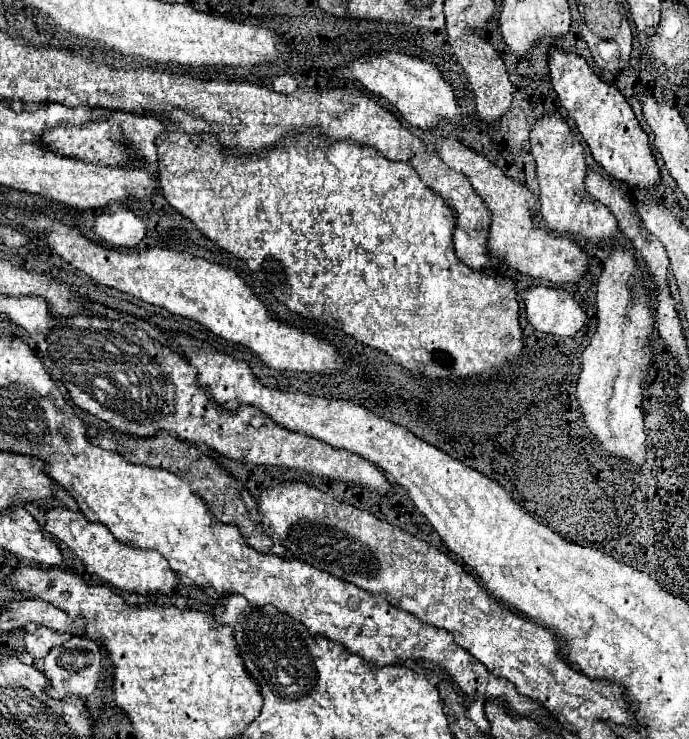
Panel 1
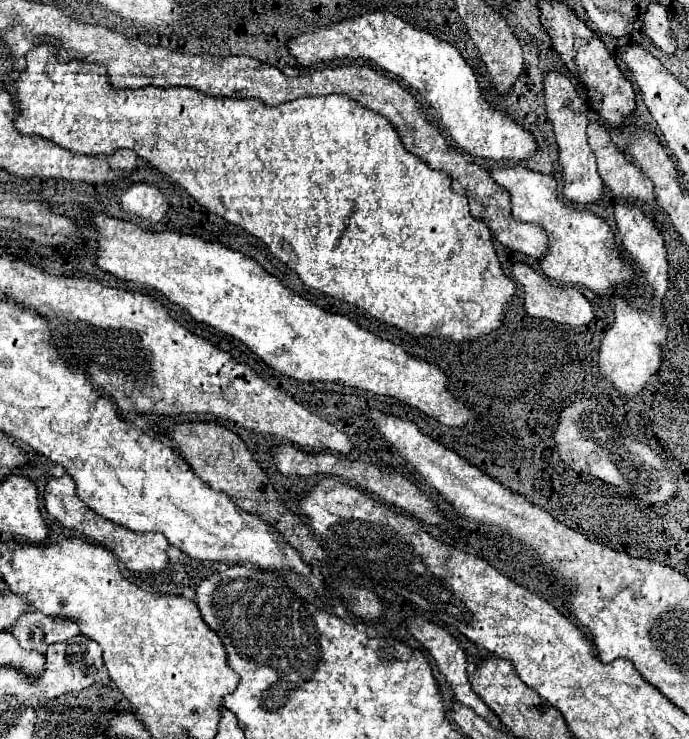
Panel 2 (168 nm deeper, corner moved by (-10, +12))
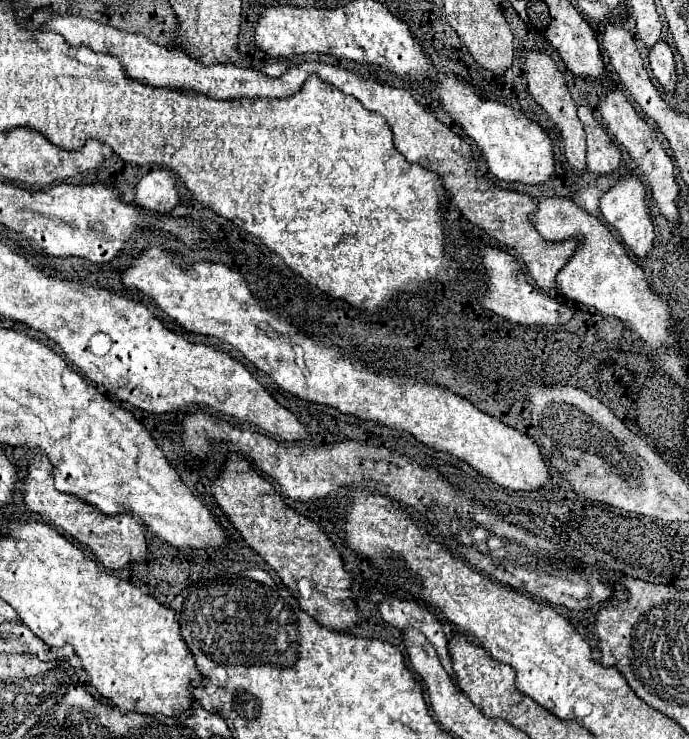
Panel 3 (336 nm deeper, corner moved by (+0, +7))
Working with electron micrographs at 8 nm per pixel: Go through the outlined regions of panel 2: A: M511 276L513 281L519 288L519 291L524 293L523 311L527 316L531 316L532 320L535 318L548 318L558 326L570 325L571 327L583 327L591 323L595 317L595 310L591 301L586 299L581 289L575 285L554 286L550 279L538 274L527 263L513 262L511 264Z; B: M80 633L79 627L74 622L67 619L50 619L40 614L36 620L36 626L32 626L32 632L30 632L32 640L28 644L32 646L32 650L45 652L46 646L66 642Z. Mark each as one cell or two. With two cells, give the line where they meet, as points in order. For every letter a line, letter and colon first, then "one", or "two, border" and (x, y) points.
A: one
B: one

